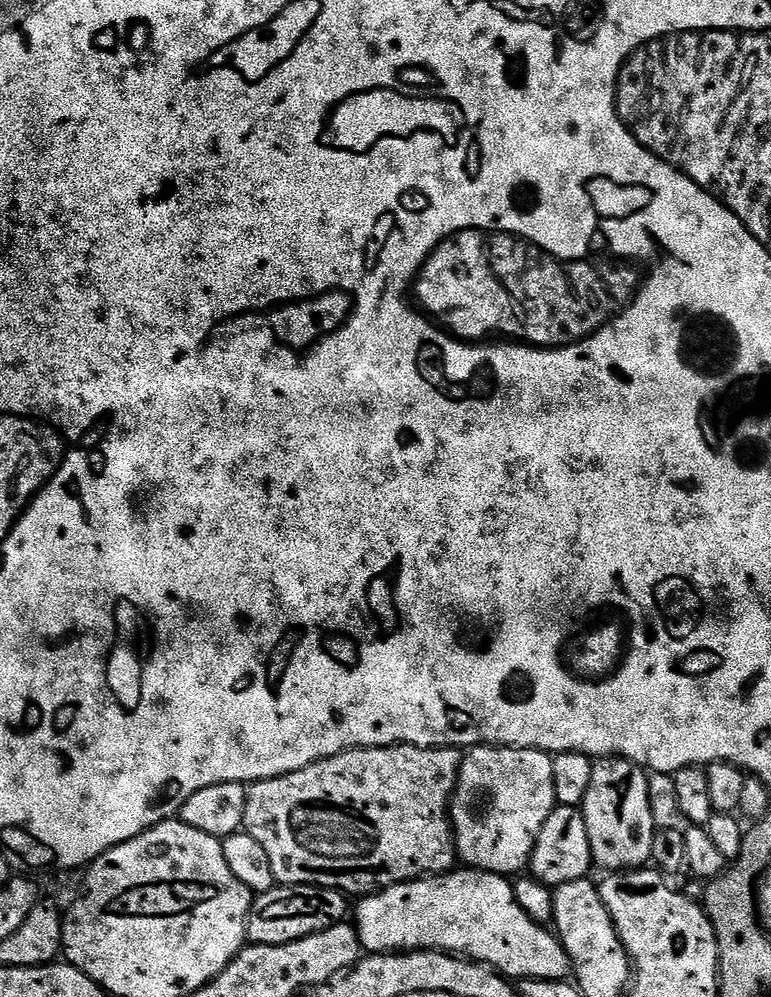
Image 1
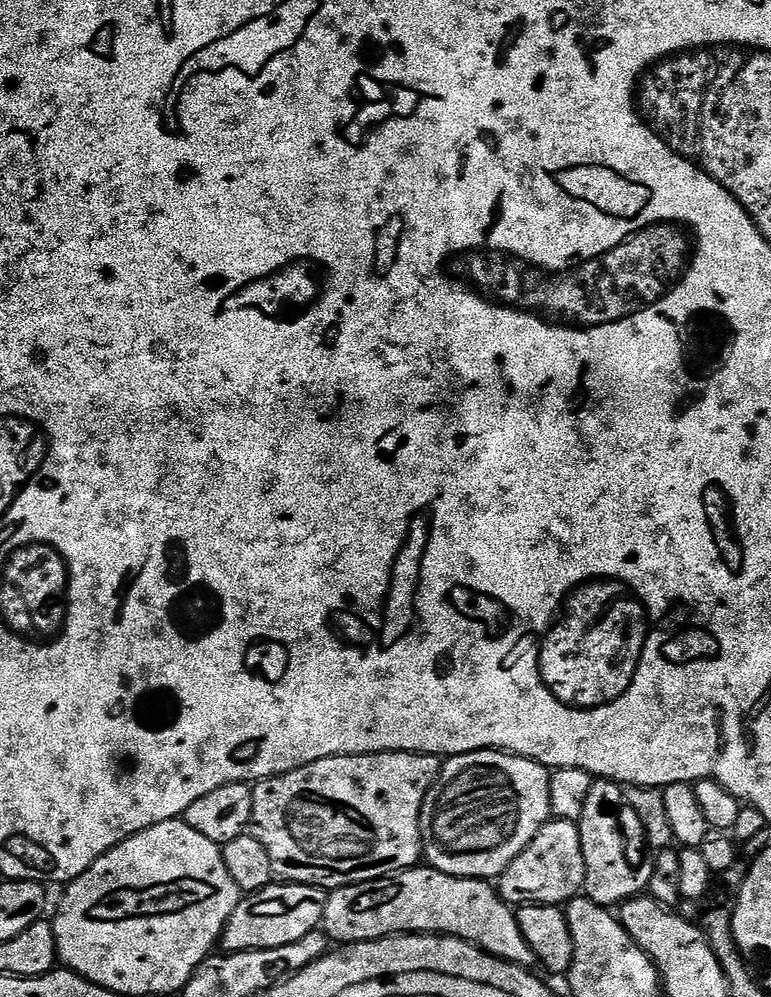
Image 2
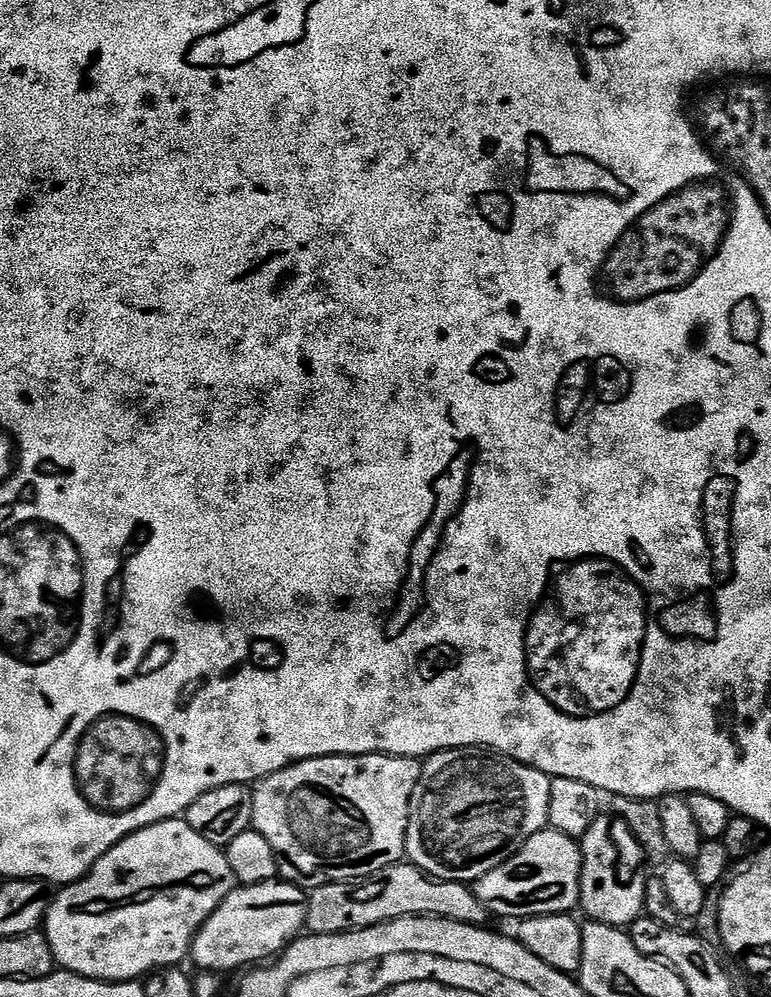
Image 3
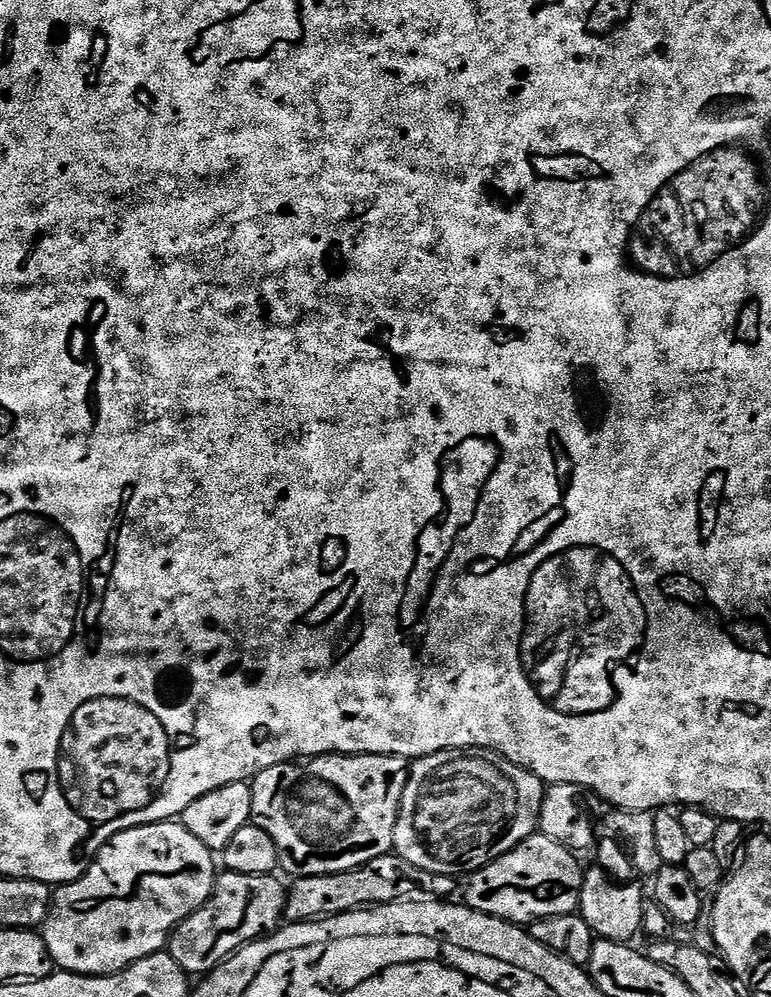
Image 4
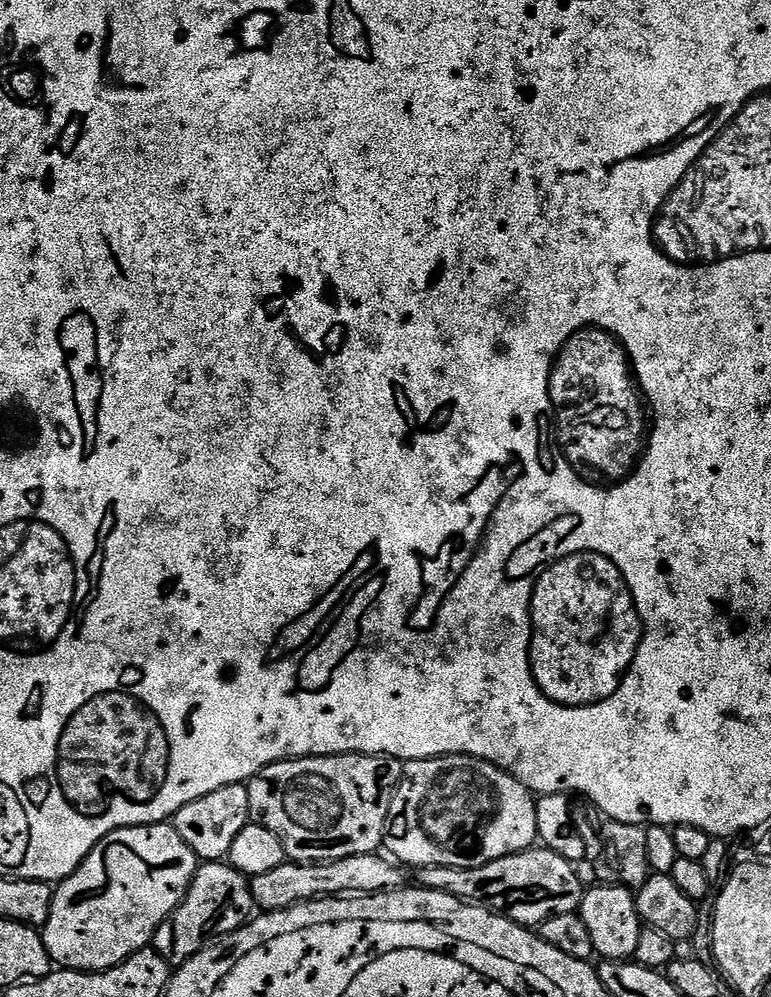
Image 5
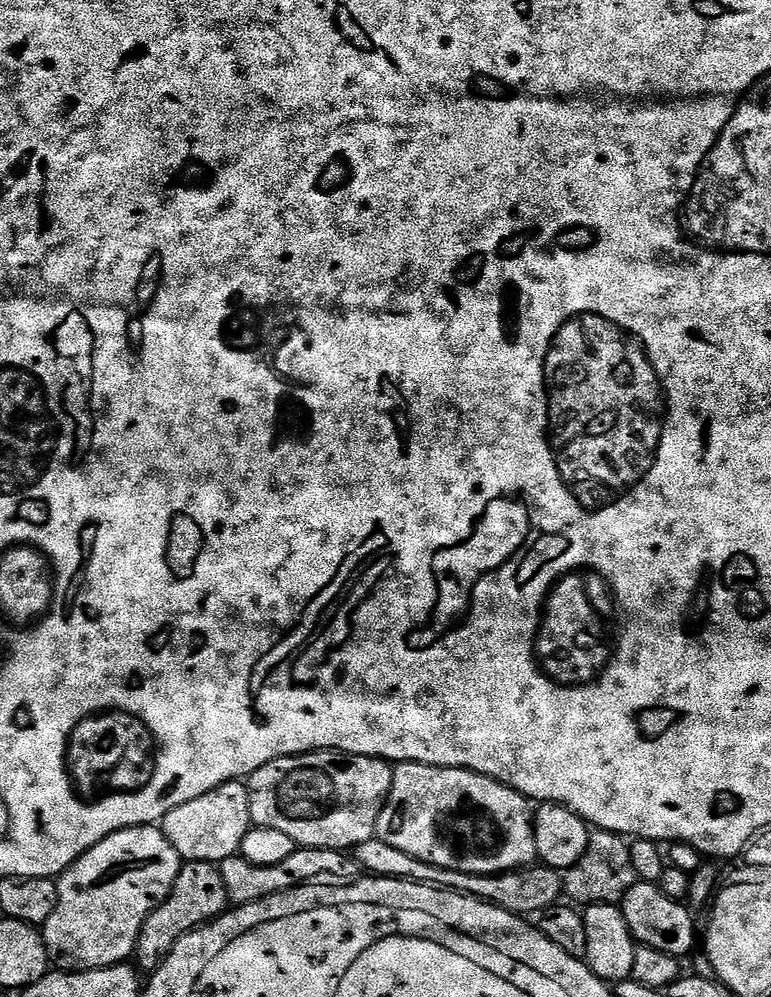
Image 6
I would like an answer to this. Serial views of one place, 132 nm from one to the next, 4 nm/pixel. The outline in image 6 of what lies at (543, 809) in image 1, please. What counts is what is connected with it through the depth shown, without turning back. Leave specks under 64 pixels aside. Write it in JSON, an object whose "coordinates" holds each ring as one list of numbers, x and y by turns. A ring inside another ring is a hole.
{"coordinates":[[400,762,392,769,392,789,378,818,375,839,386,842,386,846,402,850,402,854,410,854,422,862,451,872,465,872,471,876,494,876,502,872,514,872,535,865,538,860,534,812,528,807,529,801,521,792,507,788,505,784,500,784,489,776,465,768,439,768,429,764],[472,804,476,804,476,808,484,808,484,812,488,812,488,816,492,816,492,820,496,820,496,824,504,828,504,840,490,834,478,824,456,824,456,828,448,828,448,816,468,816,464,808,472,808]]}

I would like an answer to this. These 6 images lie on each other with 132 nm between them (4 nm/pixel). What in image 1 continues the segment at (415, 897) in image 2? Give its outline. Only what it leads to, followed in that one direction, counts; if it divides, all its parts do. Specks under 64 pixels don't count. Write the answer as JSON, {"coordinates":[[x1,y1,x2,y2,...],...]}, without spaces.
{"coordinates":[[461,867,459,870,453,870,443,874,429,874,421,876,419,880,407,880,401,884,395,884,389,888,379,889,361,899,360,904,355,905,354,916,356,912,356,920,354,919,354,927,360,934,362,948,368,954,400,954,405,950,415,950,417,952,442,952,445,954,455,954,460,958,467,958,478,964,487,964,489,968,503,974,505,977,513,978,517,981,522,980,562,980,567,981,570,976,570,961,568,952,564,949,564,945,545,925,537,924,535,920,530,918,530,914,526,914,526,910,522,910,522,906,516,897,516,889,513,881,507,876,500,876,497,872,481,872,478,868]]}

